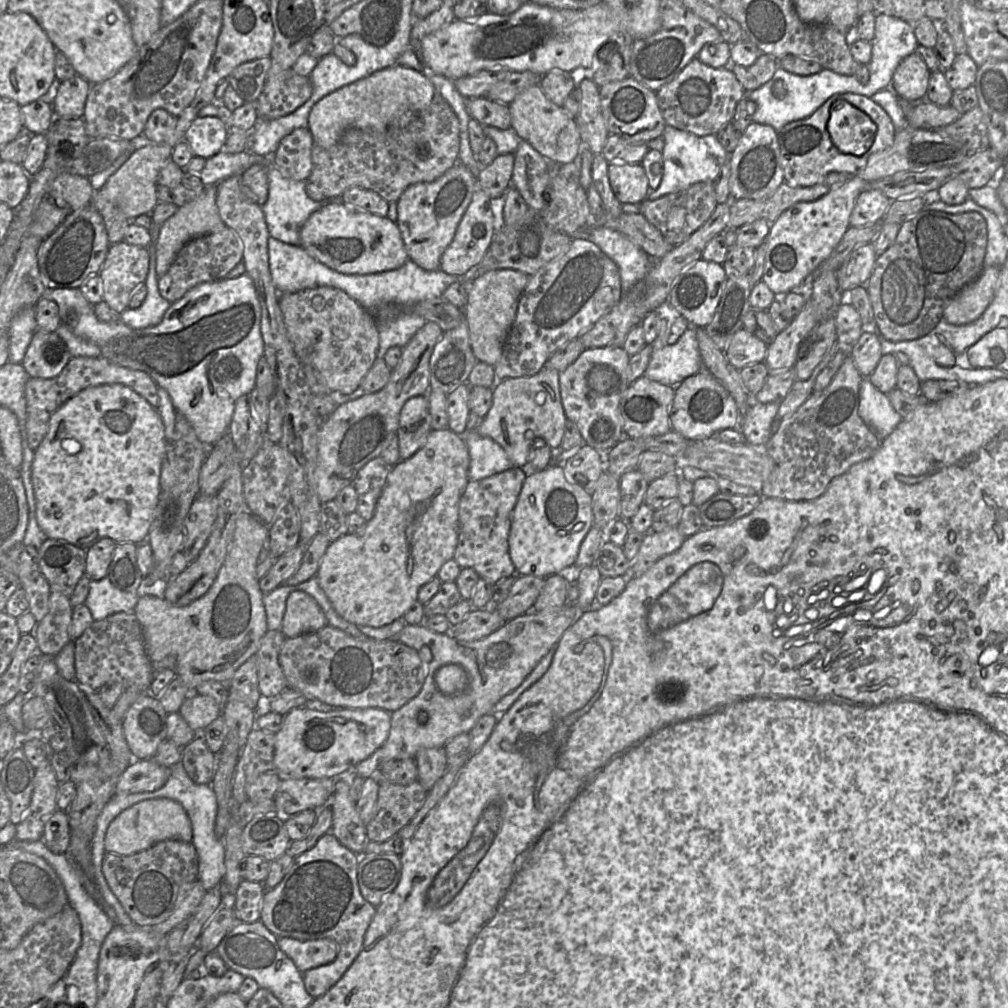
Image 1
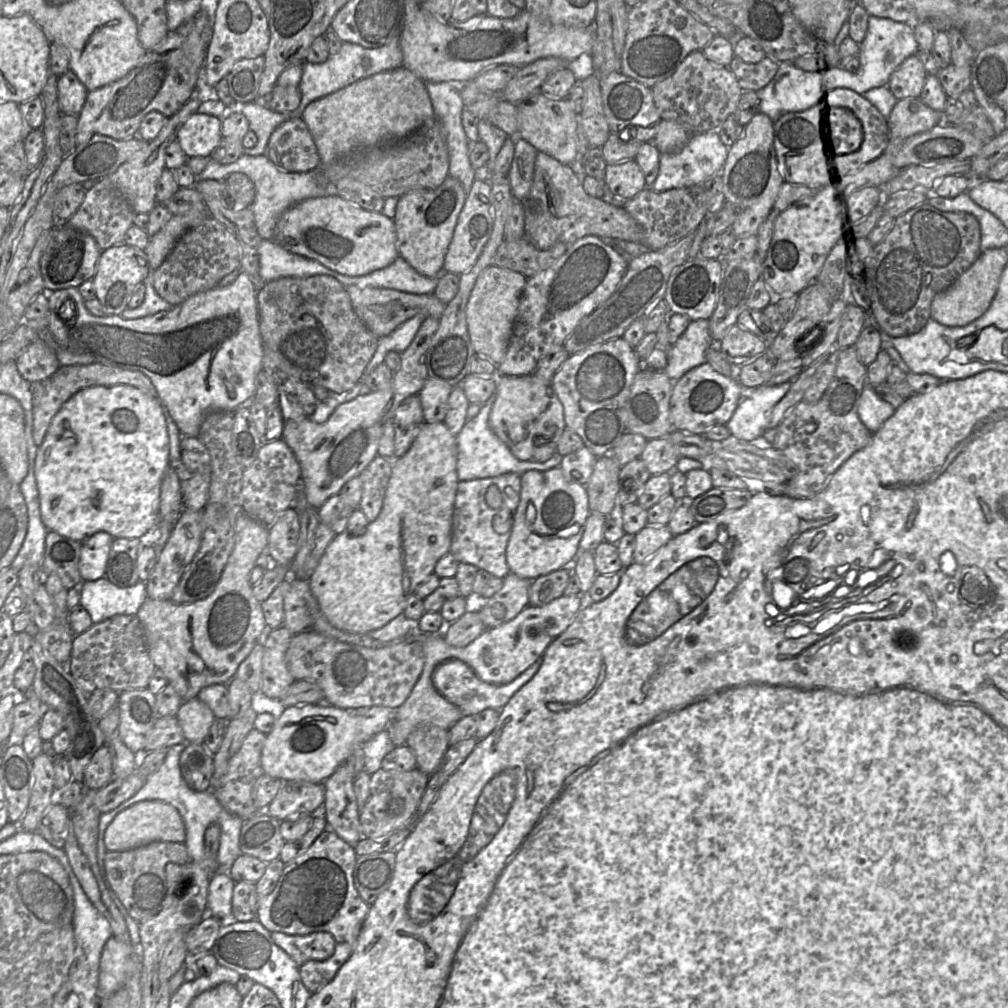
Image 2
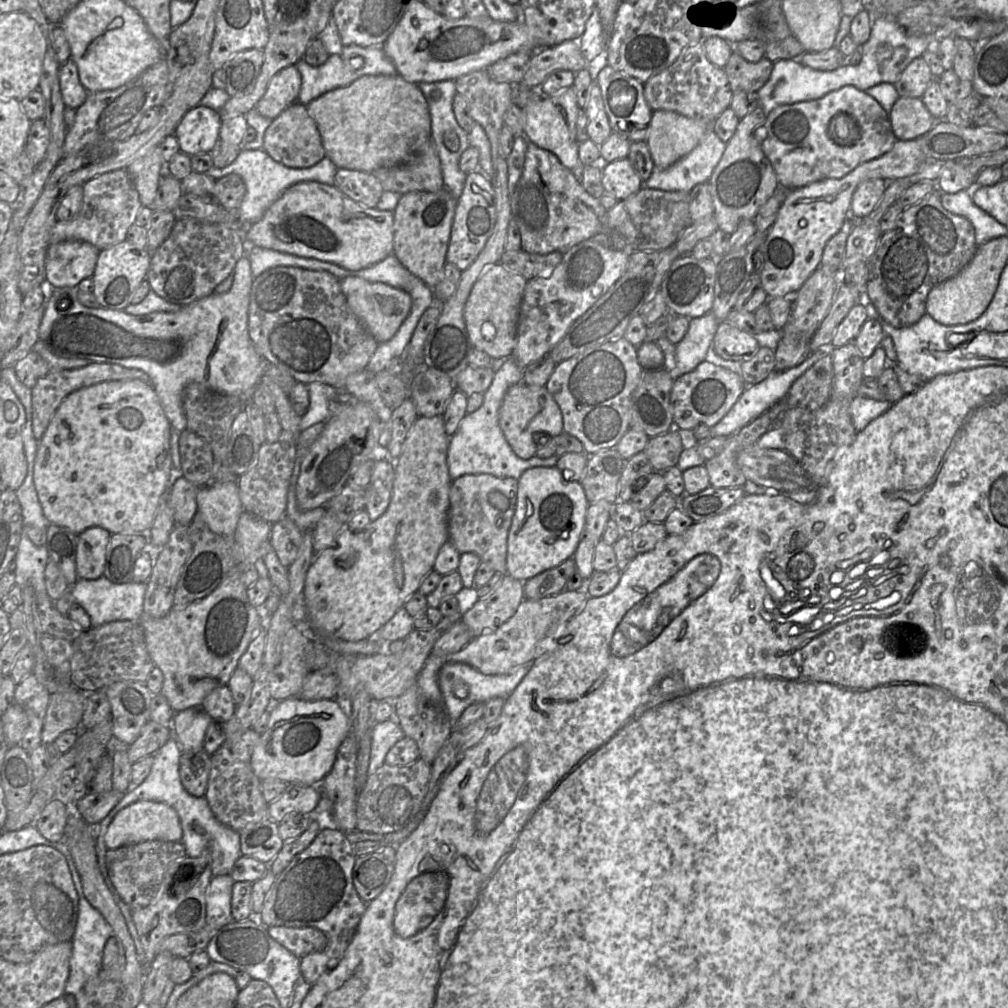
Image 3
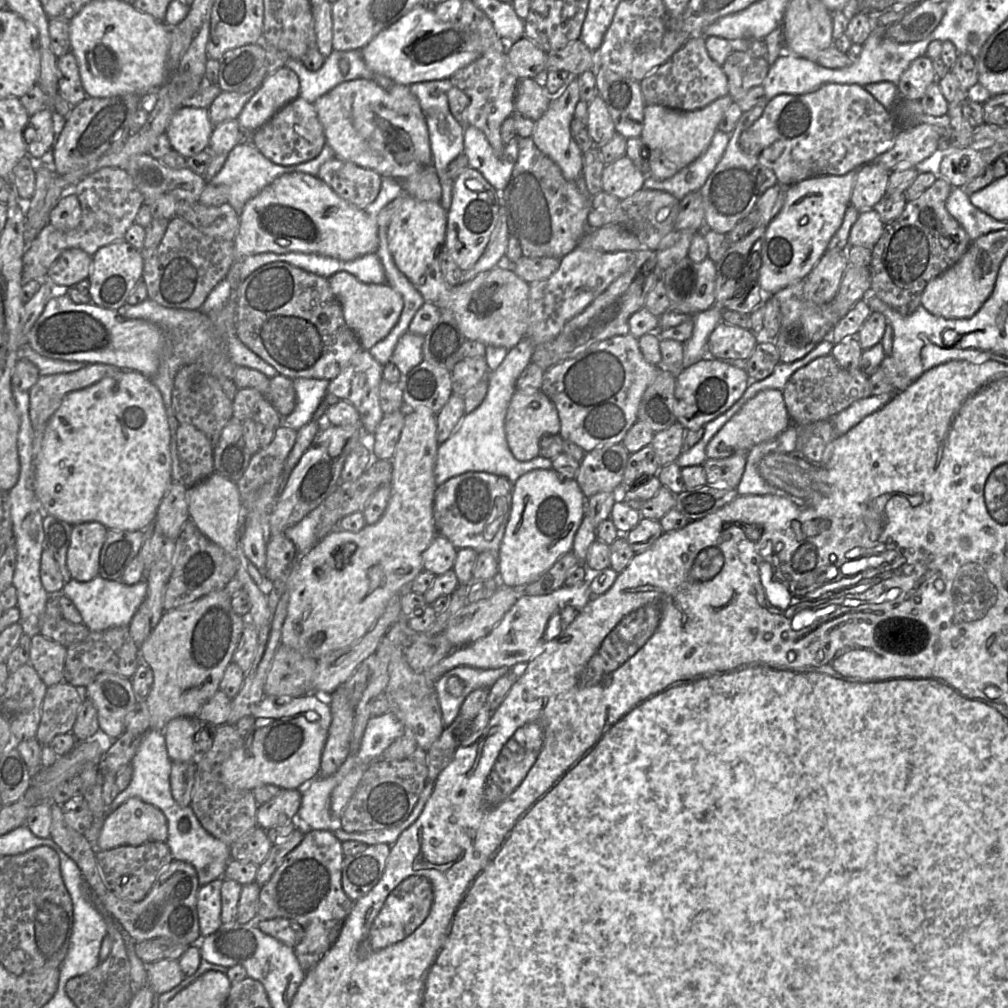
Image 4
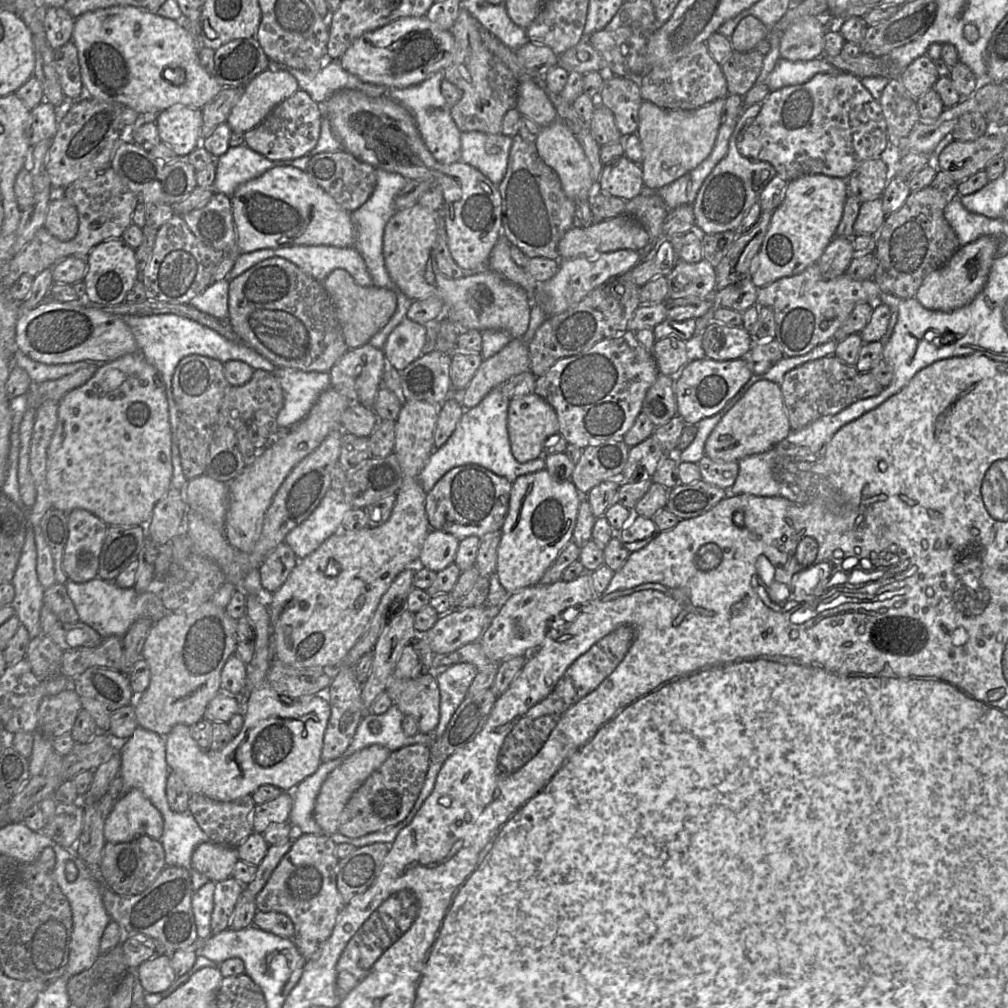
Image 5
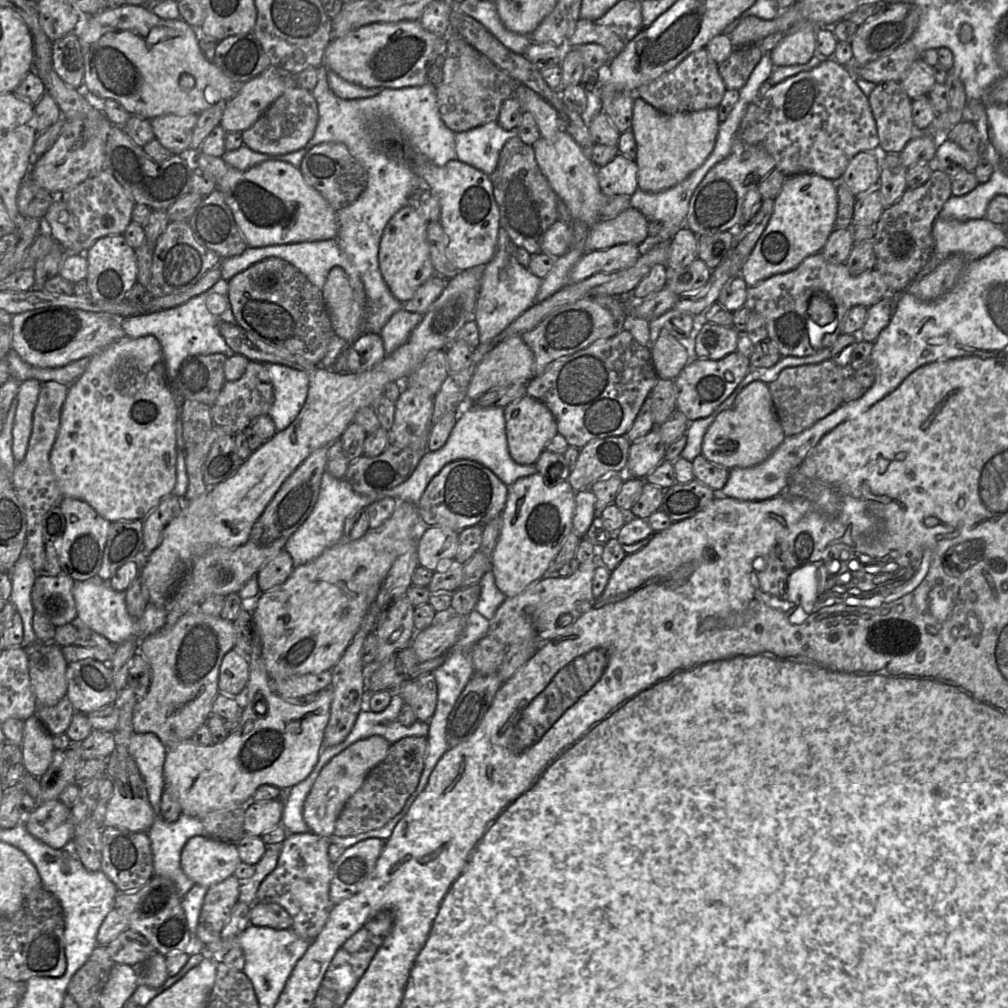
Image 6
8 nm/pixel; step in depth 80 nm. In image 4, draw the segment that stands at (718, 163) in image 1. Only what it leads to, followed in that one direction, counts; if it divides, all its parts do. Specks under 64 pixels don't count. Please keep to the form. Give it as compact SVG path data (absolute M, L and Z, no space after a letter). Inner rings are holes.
M716 130L709 147L700 157L671 178L656 180L647 176L644 188L667 192L679 201L689 193L700 191L723 157L730 136L731 134Z

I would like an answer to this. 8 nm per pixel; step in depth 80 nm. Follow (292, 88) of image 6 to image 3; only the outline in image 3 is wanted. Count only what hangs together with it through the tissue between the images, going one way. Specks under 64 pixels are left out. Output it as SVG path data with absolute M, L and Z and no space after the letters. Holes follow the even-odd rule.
M298 101L272 121L265 132L262 149L276 162L296 169L311 167L326 156L315 121L308 114L307 106Z

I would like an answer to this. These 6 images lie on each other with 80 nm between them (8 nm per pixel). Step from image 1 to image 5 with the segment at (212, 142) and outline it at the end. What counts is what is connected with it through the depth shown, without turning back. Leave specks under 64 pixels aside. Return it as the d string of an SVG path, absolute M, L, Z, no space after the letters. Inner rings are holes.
M173 106L160 112L155 124L162 142L169 145L180 158L187 158L202 142L201 109Z

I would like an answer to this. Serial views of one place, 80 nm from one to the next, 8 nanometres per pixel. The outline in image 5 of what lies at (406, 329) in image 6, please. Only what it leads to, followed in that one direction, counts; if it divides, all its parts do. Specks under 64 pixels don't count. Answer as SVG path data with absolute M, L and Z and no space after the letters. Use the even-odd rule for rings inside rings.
M405 317L386 340L383 351L387 365L403 371L425 352L426 341L427 326Z

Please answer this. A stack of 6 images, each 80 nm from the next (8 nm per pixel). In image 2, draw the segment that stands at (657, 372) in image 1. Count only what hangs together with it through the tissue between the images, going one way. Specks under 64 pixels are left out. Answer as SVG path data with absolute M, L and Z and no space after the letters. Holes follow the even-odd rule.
M709 320L690 321L689 326L677 342L667 352L667 366L663 370L673 381L678 380L691 369L707 362L706 354L711 345L715 344L709 331Z

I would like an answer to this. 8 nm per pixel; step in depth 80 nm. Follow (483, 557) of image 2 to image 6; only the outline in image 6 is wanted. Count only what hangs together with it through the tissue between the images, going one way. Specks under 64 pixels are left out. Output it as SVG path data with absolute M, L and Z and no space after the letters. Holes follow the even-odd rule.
M468 459L450 462L432 478L418 502L420 522L424 527L445 526L457 533L473 525L485 525L501 518L508 492L509 487L482 464Z

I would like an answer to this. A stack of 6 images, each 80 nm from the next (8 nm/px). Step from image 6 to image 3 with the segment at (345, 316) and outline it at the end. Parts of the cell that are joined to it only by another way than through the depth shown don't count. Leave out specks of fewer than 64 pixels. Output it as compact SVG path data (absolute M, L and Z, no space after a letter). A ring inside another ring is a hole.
M347 276L339 283L350 309L379 344L392 338L410 313L411 296L400 288L369 282L358 276Z

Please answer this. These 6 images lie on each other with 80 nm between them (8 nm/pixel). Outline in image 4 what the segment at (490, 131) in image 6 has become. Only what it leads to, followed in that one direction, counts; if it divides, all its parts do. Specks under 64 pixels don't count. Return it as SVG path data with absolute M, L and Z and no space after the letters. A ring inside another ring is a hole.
M472 125L465 126L463 132L463 153L468 158L469 167L478 170L483 175L483 177L499 192L501 192L509 182L514 164L517 160L519 152L518 138L519 136L517 136L517 138L512 139L508 144L504 144L503 153L500 157L498 157L495 155L494 150L490 145L490 143L488 142L485 134L480 129Z

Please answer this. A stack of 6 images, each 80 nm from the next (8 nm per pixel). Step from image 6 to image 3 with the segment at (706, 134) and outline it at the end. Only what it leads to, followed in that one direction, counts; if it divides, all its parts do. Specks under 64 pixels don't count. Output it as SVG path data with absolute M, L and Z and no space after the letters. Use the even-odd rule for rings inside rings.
M653 111L647 144L654 162L660 169L666 169L690 153L702 140L713 122L692 119L674 111Z

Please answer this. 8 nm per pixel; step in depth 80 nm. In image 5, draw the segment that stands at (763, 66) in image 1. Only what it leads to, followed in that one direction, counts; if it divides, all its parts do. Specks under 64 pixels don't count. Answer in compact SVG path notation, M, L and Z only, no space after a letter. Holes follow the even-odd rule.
M756 49L749 52L733 51L721 65L728 94L745 96L756 84L763 67L763 59L764 56Z

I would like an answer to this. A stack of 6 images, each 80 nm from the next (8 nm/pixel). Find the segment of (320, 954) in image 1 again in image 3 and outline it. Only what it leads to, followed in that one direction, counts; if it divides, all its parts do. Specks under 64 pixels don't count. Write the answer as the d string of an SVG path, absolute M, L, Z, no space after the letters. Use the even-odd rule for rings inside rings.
M284 926L267 927L267 933L299 960L311 953L323 950L327 938L315 928L293 928Z

